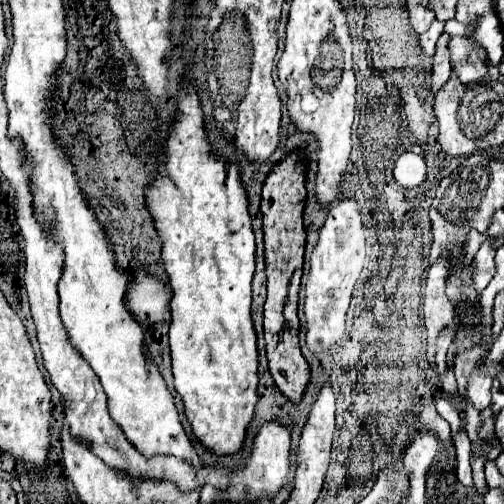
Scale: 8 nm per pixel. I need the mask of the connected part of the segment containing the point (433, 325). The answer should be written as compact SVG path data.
M438 259L426 277L426 289L424 289L424 321L426 321L426 333L428 333L428 361L432 369L438 371L438 365L434 363L436 357L436 337L446 331L454 329L454 309L444 293L444 281L448 277L448 263L444 259Z

